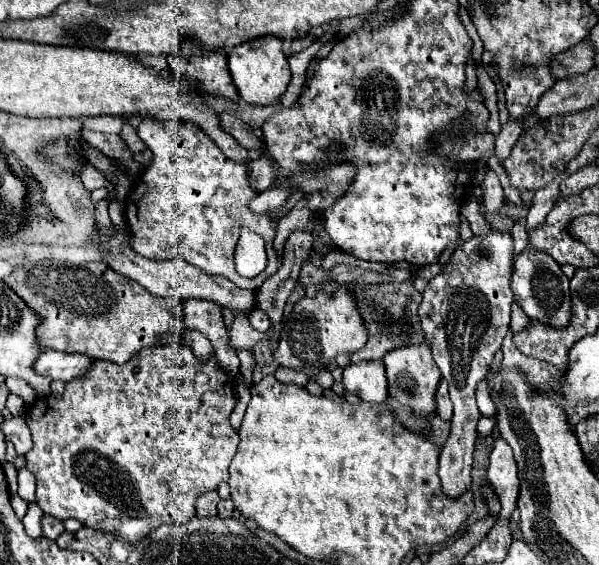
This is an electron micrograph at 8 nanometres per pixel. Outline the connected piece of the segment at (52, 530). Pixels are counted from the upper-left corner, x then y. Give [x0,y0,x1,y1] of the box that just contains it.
[41,514,65,540]

